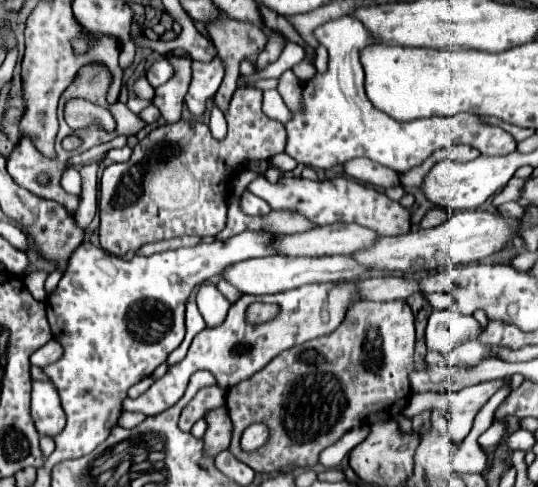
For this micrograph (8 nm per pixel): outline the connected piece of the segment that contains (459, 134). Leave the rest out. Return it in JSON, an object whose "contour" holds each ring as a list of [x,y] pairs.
{"contour":[[[342,16],[338,20],[326,22],[320,26],[314,36],[320,44],[326,46],[330,54],[326,74],[316,74],[304,86],[304,108],[302,114],[292,114],[292,120],[286,124],[288,144],[286,154],[296,162],[312,168],[332,168],[344,164],[350,158],[366,156],[374,162],[396,170],[398,174],[420,166],[430,154],[454,144],[470,144],[480,154],[500,156],[516,150],[514,138],[502,128],[488,126],[480,122],[474,114],[456,114],[456,116],[436,116],[436,120],[410,120],[398,122],[376,110],[364,94],[364,70],[358,58],[358,50],[368,44],[374,44],[372,36],[364,30],[362,22],[352,16]]]}

